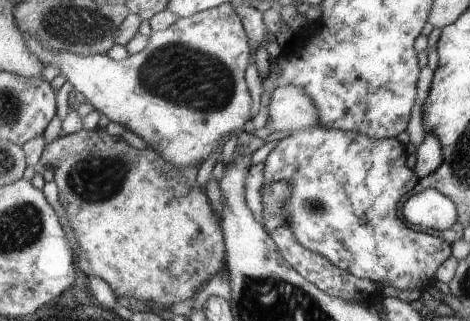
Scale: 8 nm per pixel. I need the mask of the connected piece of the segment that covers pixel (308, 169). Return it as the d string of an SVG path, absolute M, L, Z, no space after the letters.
M311 126L277 142L264 161L262 184L282 180L293 184L293 196L285 204L285 214L289 214L293 234L301 246L329 258L341 270L372 280L380 287L424 292L437 280L439 266L453 251L452 244L443 238L417 232L399 216L401 198L420 184L415 169L405 164L407 156L407 148L397 138L374 139L351 131Z

